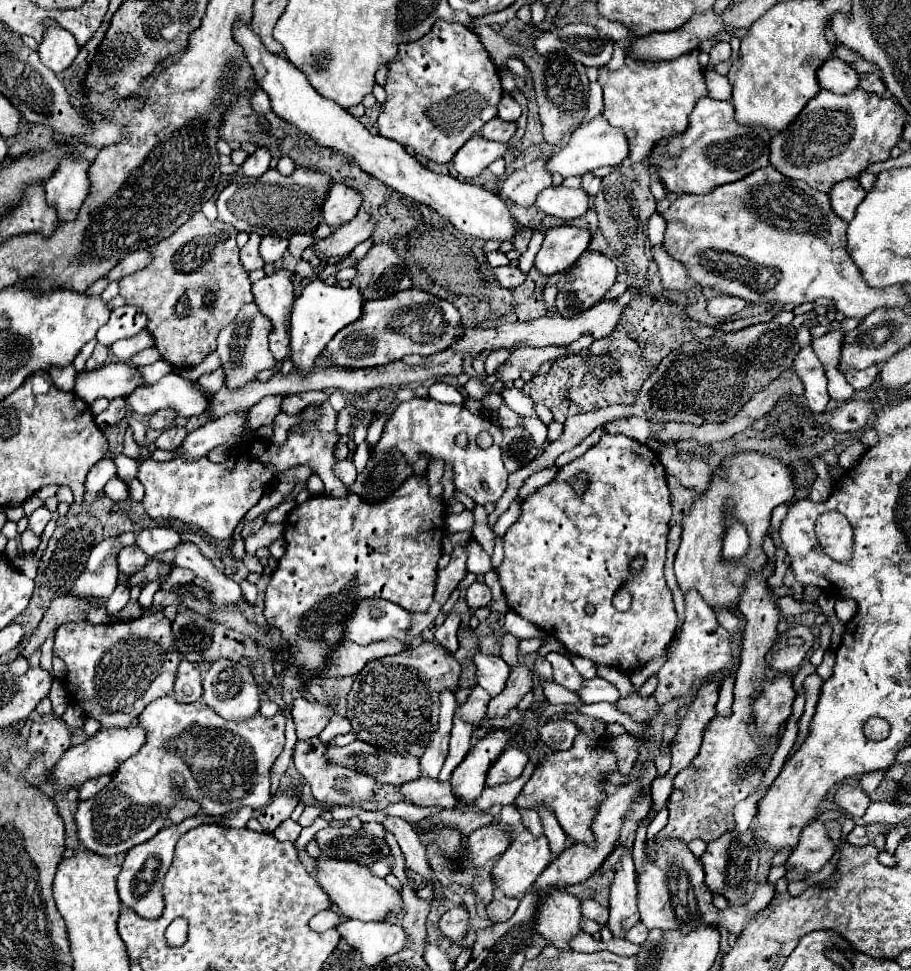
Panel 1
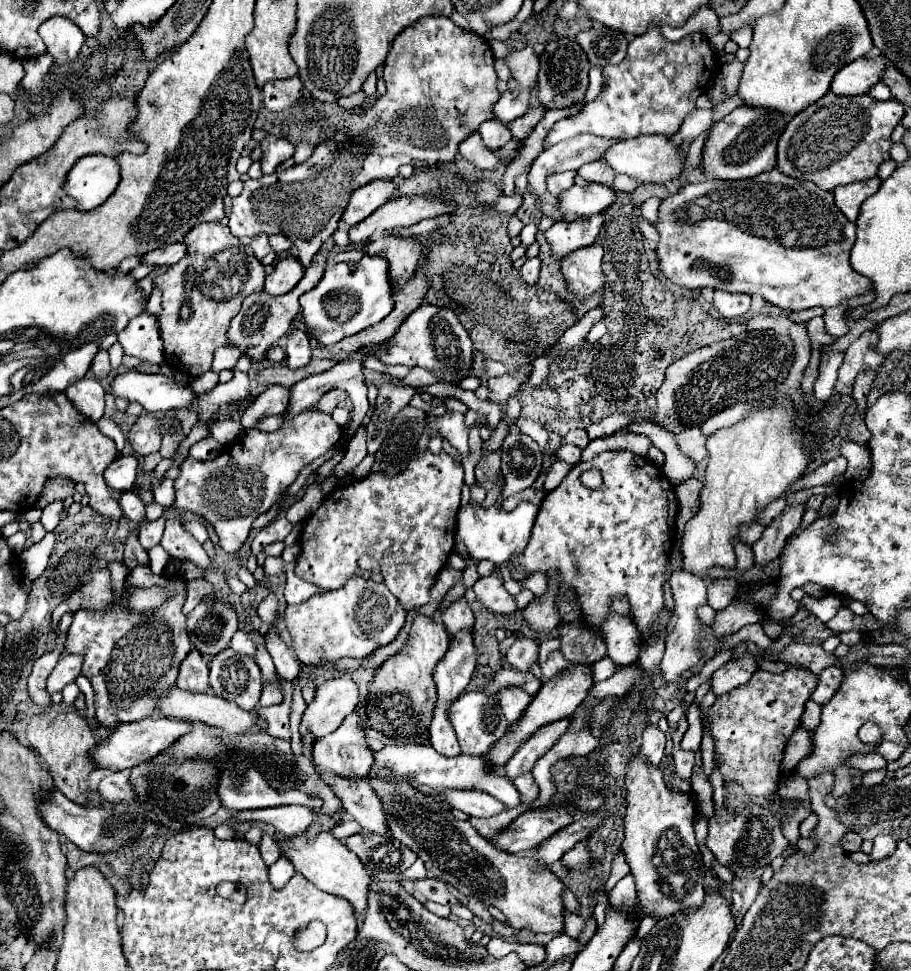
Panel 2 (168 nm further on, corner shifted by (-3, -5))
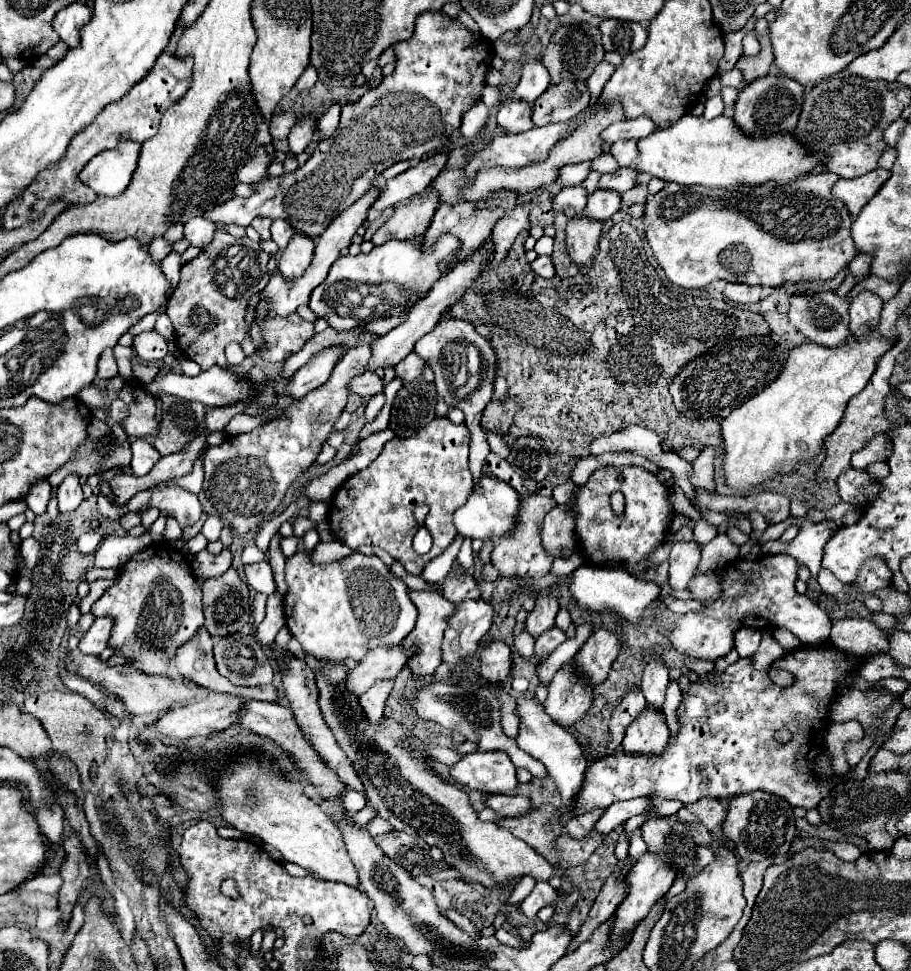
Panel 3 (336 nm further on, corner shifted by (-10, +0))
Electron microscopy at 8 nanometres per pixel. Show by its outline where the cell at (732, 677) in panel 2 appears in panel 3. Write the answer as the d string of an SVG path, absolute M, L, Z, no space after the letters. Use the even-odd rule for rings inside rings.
M765 633L763 639L761 639L761 645L759 645L759 649L757 649L757 653L751 657L751 667L757 669L757 671L769 671L771 665L773 665L777 659L785 657L787 653L789 653L787 649L783 649L771 635Z

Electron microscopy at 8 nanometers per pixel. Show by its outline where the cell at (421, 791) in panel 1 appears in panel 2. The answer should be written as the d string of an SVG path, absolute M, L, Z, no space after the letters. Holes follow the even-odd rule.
M448 790L446 798L452 808L458 808L474 818L490 818L504 810L504 804L500 804L494 796L478 790Z

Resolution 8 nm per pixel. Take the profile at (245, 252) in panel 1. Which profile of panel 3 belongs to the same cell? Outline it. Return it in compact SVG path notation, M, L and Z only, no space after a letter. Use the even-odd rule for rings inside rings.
M255 219L251 225L257 229L261 241L269 241L271 239L271 231L269 231L271 229L271 219Z

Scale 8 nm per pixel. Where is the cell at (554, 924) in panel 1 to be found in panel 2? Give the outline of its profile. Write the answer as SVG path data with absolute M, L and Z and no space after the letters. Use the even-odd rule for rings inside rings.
M370 774L368 780L374 792L378 792L382 808L386 808L390 836L412 848L434 876L452 884L460 894L478 898L484 904L498 908L508 918L512 928L556 934L564 930L564 904L560 900L564 884L554 872L536 862L528 864L528 858L494 848L490 840L480 836L470 826L470 822L456 820L450 808L434 796L422 794L406 780L386 780Z

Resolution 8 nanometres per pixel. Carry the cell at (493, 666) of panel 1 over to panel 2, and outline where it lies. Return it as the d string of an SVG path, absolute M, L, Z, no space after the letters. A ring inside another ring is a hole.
M518 686L502 688L502 690L498 692L498 696L500 696L500 706L502 706L502 712L504 712L506 720L508 720L508 726L516 724L516 722L522 718L526 706L528 706L530 700L532 700L532 696L528 696L528 694L526 694L522 688L518 688Z

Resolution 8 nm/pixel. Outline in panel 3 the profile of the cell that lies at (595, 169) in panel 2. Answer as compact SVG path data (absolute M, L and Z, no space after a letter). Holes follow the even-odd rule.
M621 141L621 143L613 143L611 151L613 159L619 163L619 167L629 167L633 163L633 159L637 159L637 141Z

